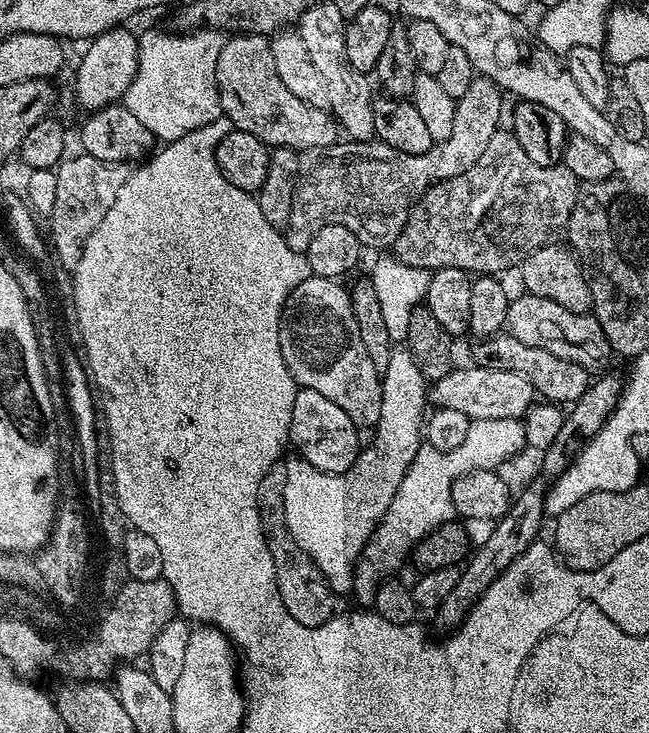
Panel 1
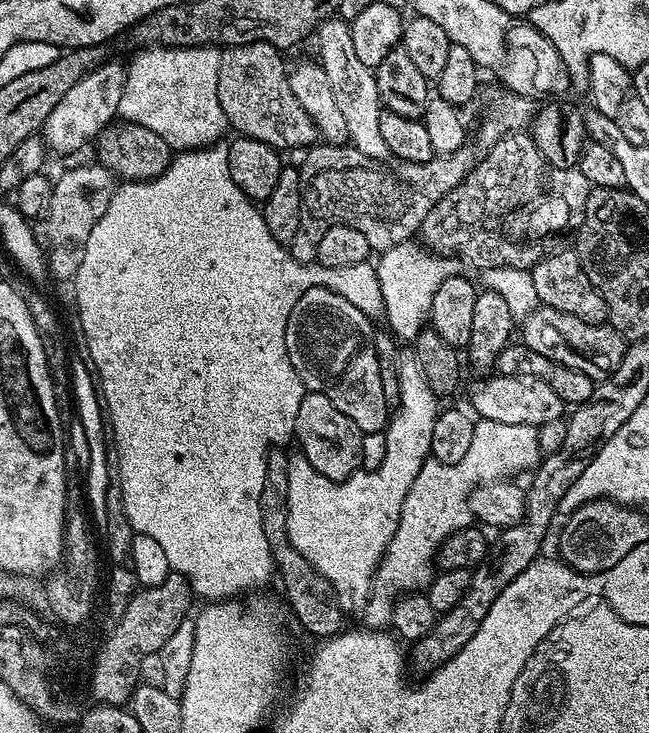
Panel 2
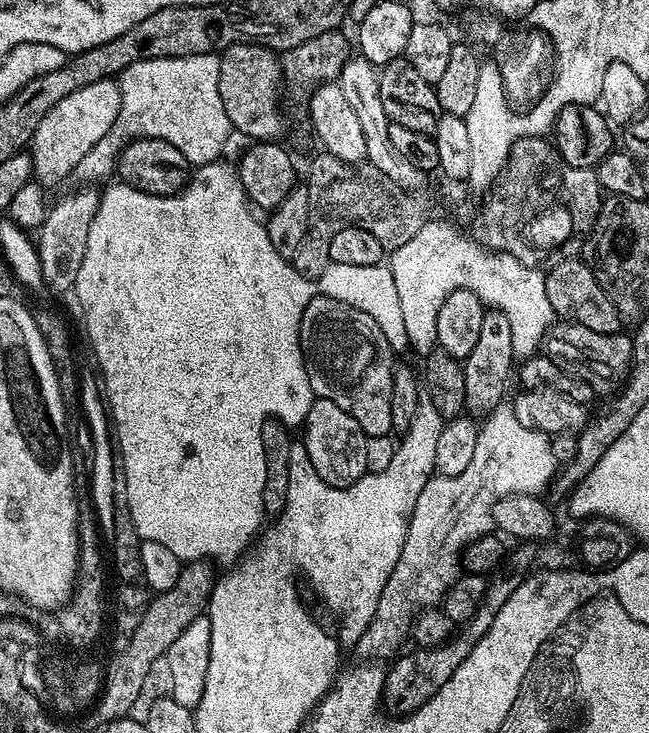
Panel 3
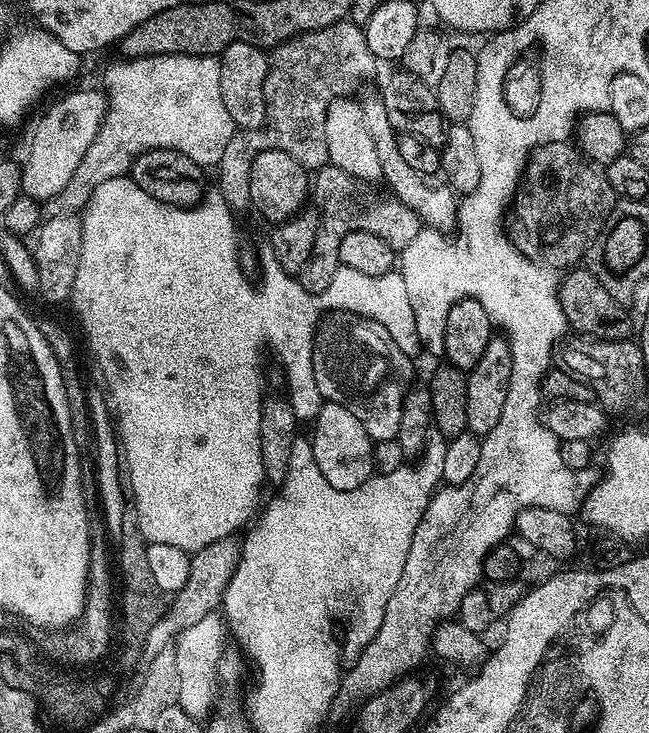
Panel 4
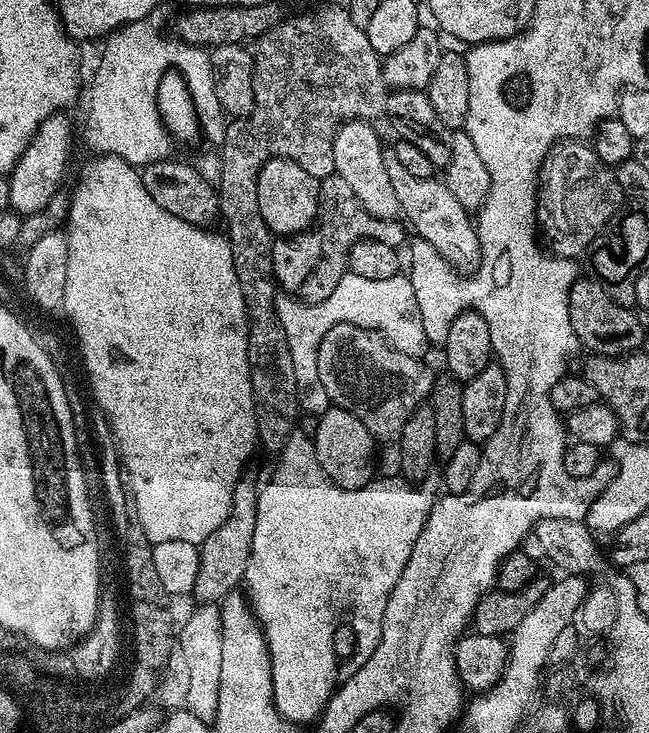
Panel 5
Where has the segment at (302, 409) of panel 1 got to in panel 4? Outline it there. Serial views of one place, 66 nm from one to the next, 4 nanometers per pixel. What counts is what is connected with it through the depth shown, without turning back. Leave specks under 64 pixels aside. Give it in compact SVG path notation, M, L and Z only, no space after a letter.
M327 402L321 403L320 412L311 425L312 449L314 462L318 462L318 470L322 470L322 478L334 486L334 490L345 492L362 486L374 474L372 468L372 448L374 441L366 434L366 426L346 410L346 406L338 406Z

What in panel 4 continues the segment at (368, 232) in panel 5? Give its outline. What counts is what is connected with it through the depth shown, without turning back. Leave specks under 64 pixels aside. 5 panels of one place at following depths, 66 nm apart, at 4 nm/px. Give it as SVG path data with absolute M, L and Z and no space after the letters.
M325 166L315 173L314 179L310 184L310 196L314 201L315 207L318 209L320 217L320 233L318 238L314 238L314 250L310 254L310 258L306 258L306 262L298 273L299 287L305 288L307 292L327 293L333 287L336 278L336 269L340 267L340 259L336 257L338 254L338 246L342 242L342 238L346 238L346 234L350 234L354 230L366 230L370 234L378 234L378 238L389 242L397 242L401 240L401 245L408 245L415 240L418 231L418 221L406 205L395 196L387 191L375 192L373 185L366 180L359 180L350 174L346 174L346 170Z

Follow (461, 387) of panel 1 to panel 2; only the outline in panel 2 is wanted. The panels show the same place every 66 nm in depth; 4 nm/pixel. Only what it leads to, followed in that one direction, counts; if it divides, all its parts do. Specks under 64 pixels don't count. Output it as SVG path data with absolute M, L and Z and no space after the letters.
M531 374L492 375L480 378L472 388L471 411L479 419L493 420L495 424L514 424L528 430L538 430L546 422L554 422L565 415L564 400L558 398L558 394L554 394L554 390L542 378Z

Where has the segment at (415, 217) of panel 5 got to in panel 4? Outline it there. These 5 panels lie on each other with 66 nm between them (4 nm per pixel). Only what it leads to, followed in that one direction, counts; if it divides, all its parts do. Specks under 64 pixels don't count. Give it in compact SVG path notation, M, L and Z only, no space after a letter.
M379 98L363 101L366 126L370 126L370 138L374 138L374 151L378 153L378 166L382 166L380 180L386 185L387 191L395 196L416 215L421 225L435 228L437 233L448 234L458 224L458 196L449 186L447 179L440 174L422 174L414 170L402 159L398 150L397 131L390 126L390 118L386 118L386 106Z

